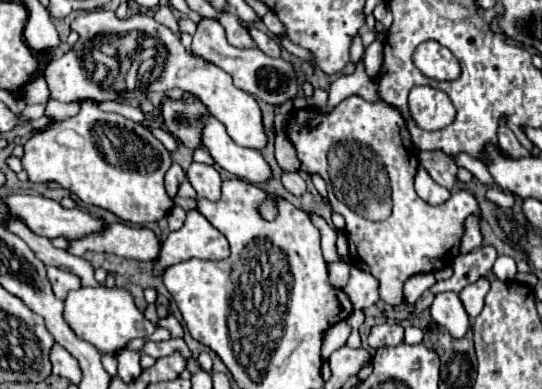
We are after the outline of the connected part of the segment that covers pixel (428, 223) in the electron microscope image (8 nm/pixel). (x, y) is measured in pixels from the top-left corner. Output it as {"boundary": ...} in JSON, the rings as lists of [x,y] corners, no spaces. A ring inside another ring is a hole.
{"boundary":[[[352,95],[338,103],[330,113],[322,113],[318,109],[294,109],[292,117],[286,125],[286,133],[290,143],[296,149],[300,171],[308,175],[320,175],[328,185],[328,199],[334,213],[340,213],[346,219],[346,237],[350,247],[350,261],[354,267],[372,273],[380,281],[380,297],[390,305],[402,303],[402,285],[408,277],[418,273],[430,273],[442,267],[448,267],[450,261],[458,255],[460,237],[464,233],[464,221],[470,213],[478,213],[476,199],[466,191],[454,191],[454,195],[438,207],[422,201],[414,191],[414,173],[418,167],[418,149],[414,149],[410,141],[408,121],[402,111],[386,101],[366,101],[360,95]],[[378,187],[390,187],[392,213],[390,217],[376,219],[366,217],[364,203],[372,203],[372,193],[380,191]]]}

